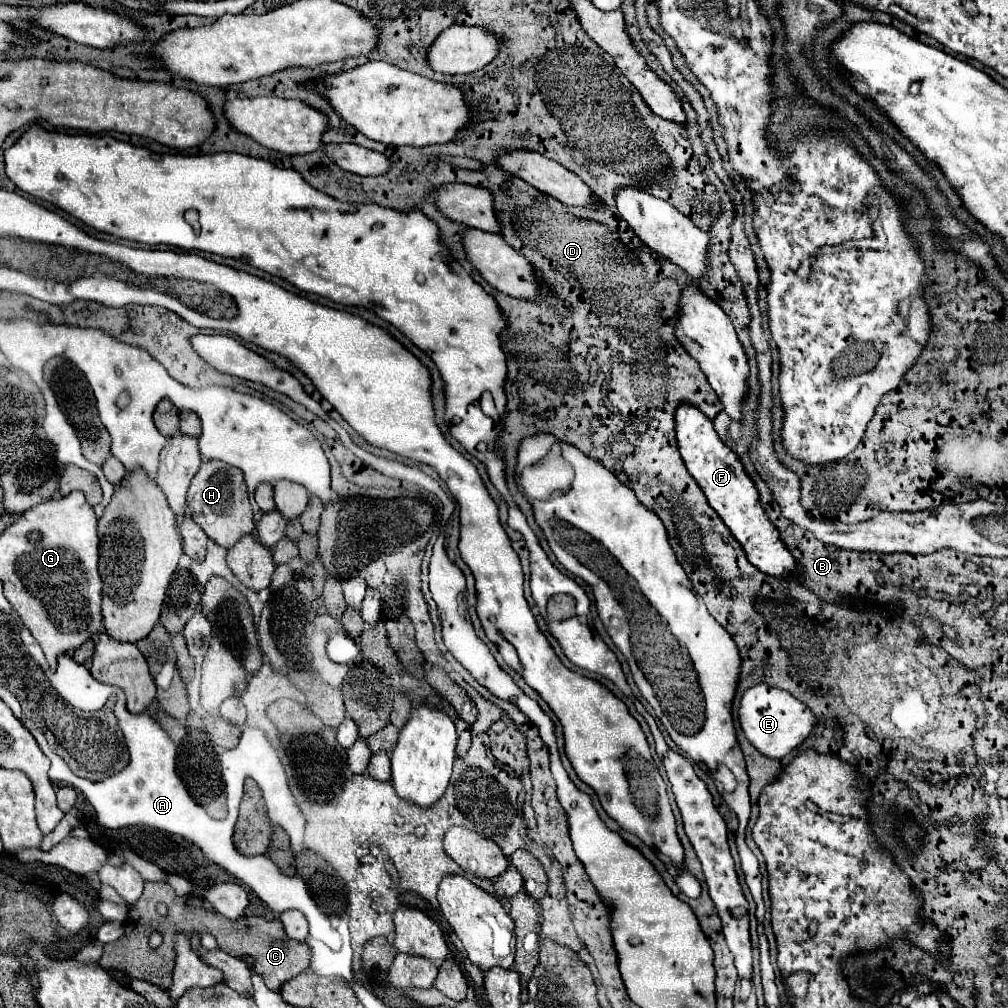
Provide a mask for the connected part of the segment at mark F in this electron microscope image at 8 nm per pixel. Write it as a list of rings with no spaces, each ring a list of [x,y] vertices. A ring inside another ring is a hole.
[[[681,403],[677,407],[675,421],[677,421],[679,453],[687,465],[687,471],[699,483],[709,505],[723,519],[733,537],[737,537],[749,563],[755,565],[761,573],[767,573],[771,577],[781,579],[793,577],[793,573],[797,573],[797,561],[793,561],[789,549],[785,549],[785,541],[781,541],[781,533],[777,533],[777,527],[769,521],[759,501],[757,487],[745,473],[739,457],[725,443],[721,443],[721,439],[713,431],[711,421],[693,405]]]

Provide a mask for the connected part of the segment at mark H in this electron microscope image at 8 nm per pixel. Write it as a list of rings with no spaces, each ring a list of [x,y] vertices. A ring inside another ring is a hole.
[[[207,461],[201,465],[187,491],[187,509],[193,521],[199,523],[201,529],[207,533],[207,537],[227,549],[233,547],[243,535],[251,533],[255,527],[243,473],[223,461]]]

